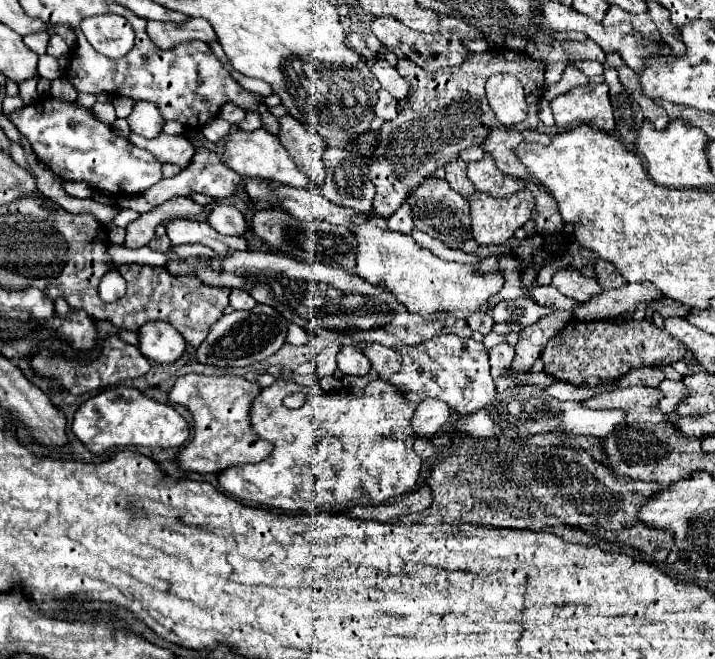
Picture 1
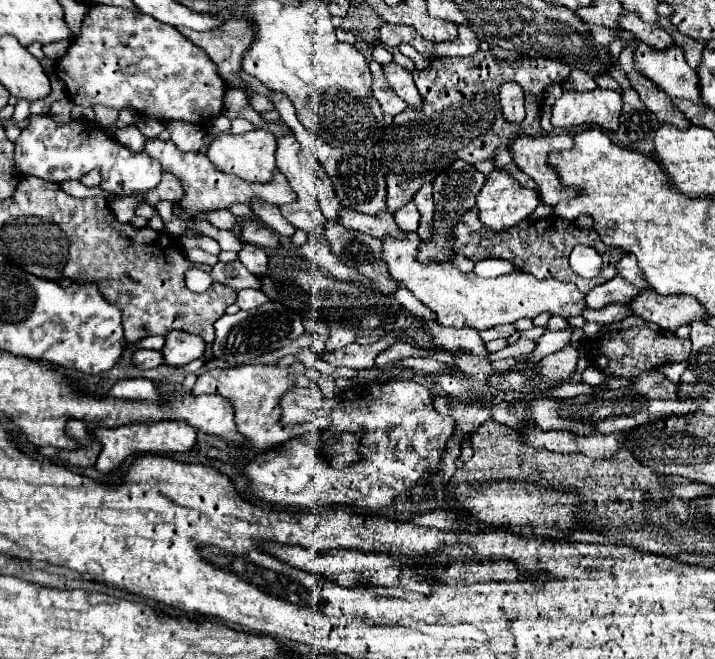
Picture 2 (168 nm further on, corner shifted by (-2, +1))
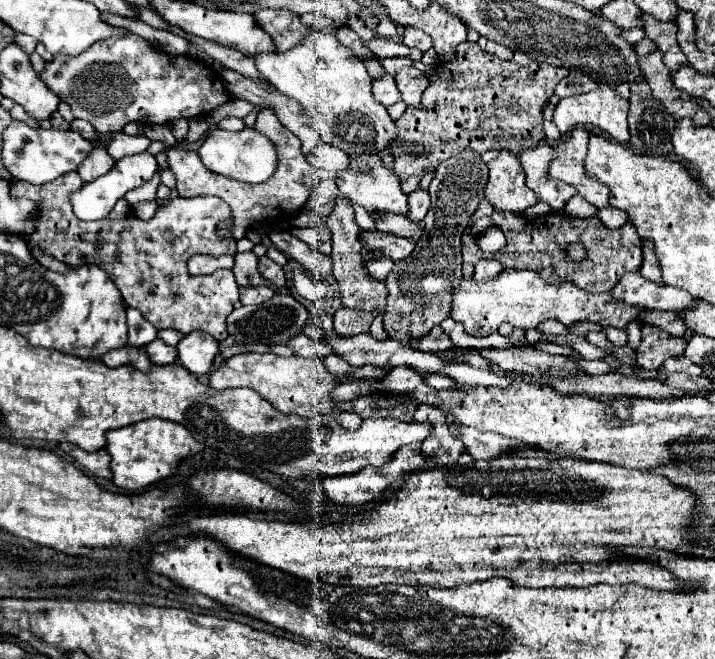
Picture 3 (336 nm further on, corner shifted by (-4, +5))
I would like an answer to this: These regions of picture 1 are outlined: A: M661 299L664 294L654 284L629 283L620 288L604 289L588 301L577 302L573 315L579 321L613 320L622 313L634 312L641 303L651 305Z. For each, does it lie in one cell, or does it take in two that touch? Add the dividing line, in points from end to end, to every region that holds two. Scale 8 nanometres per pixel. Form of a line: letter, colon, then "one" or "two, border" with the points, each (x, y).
A: one

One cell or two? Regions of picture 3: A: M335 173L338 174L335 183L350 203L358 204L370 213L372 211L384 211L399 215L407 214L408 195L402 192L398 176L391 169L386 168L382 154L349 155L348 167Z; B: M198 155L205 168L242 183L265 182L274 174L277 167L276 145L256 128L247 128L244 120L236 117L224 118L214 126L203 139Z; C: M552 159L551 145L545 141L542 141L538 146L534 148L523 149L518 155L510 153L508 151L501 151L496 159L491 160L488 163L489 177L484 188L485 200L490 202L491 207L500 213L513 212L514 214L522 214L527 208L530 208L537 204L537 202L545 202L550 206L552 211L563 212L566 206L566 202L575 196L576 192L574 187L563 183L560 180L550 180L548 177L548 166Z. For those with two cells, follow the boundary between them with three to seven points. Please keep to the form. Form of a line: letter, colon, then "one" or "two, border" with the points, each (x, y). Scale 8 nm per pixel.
A: one
B: two, border (215, 126), (231, 130), (246, 128)
C: two, border (517, 155), (518, 163), (524, 173), (524, 181), (533, 191), (538, 201)

